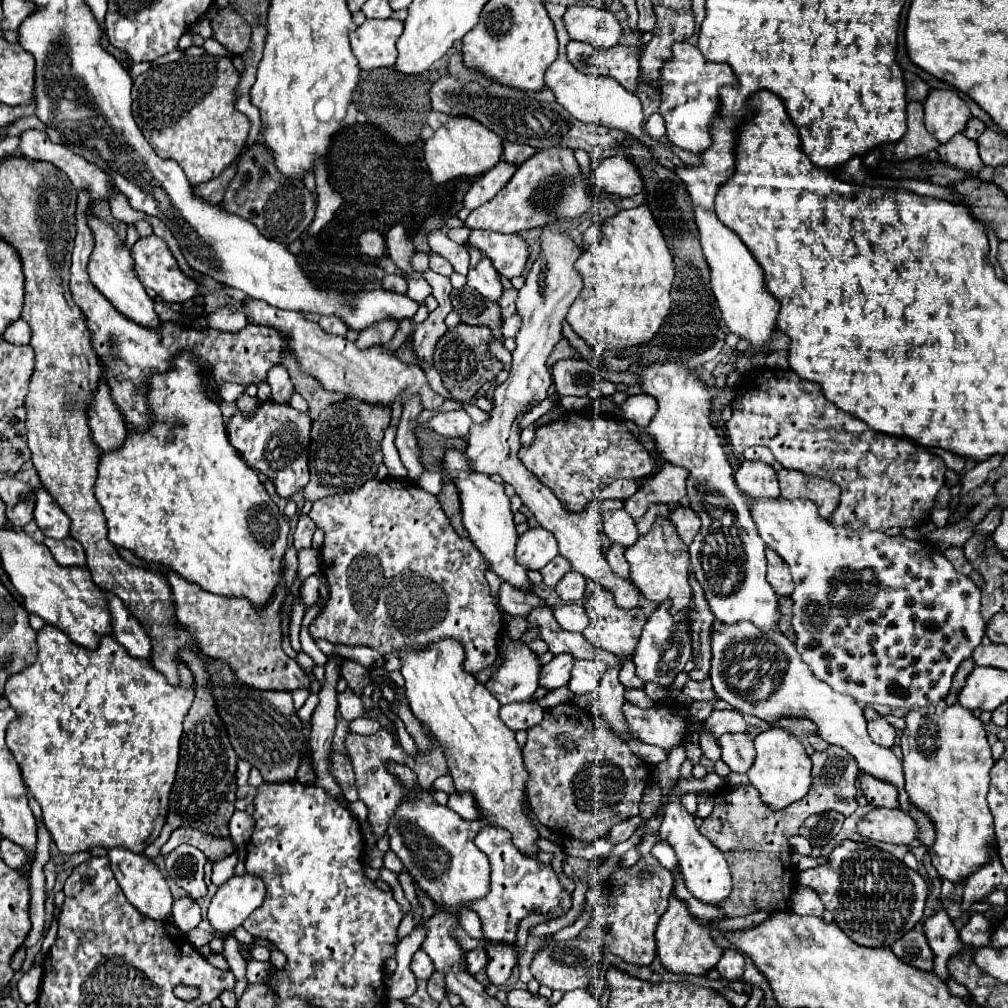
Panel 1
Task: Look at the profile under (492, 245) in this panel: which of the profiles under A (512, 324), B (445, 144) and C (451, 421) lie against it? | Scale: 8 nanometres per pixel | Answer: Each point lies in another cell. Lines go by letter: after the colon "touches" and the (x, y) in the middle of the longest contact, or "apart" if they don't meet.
A: apart
B: apart
C: apart

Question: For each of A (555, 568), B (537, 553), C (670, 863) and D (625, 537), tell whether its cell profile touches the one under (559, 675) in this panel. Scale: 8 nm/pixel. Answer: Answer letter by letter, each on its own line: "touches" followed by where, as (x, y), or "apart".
A: apart
B: apart
C: apart
D: apart

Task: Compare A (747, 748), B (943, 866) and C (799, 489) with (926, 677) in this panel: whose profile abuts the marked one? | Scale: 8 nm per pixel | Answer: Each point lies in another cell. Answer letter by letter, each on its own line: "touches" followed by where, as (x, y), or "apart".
A: apart
B: touches (928, 704)
C: touches (806, 499)

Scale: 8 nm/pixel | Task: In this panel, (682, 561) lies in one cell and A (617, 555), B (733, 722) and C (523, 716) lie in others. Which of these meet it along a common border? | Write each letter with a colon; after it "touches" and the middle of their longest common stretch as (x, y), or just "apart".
A: touches (628, 564)
B: apart
C: apart

